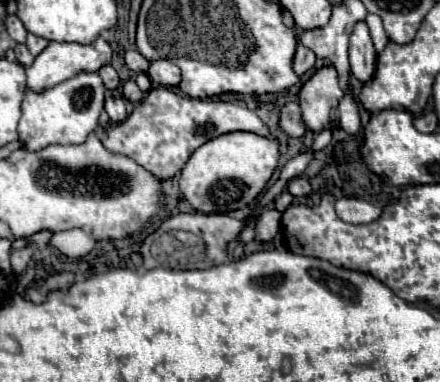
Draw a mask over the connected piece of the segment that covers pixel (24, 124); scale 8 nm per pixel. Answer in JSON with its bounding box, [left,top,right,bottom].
[18,73,104,151]

